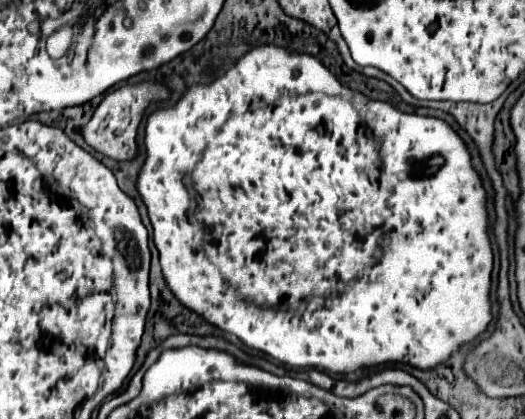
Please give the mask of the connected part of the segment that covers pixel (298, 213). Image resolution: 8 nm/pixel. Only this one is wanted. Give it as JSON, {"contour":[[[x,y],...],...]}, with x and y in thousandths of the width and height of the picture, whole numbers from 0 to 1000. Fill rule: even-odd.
{"contour":[[[499,105],[461,129],[430,177],[411,181],[400,200],[377,196],[358,205],[335,248],[301,258],[282,277],[274,310],[278,382],[263,411],[259,453],[282,496],[316,683],[347,730],[385,754],[389,768],[430,797],[446,797],[472,831],[503,840],[549,874],[602,878],[632,893],[678,893],[693,878],[770,864],[800,883],[827,883],[850,869],[880,826],[926,792],[937,764],[933,687],[941,606],[930,563],[926,453],[899,396],[899,368],[850,286],[762,267],[739,243],[705,243],[701,272],[690,277],[674,248],[648,224],[663,224],[663,215],[604,138],[564,129],[564,119],[545,110]],[[389,487],[415,487],[415,520],[411,506],[392,501]],[[712,625],[716,654],[701,654]]]}

